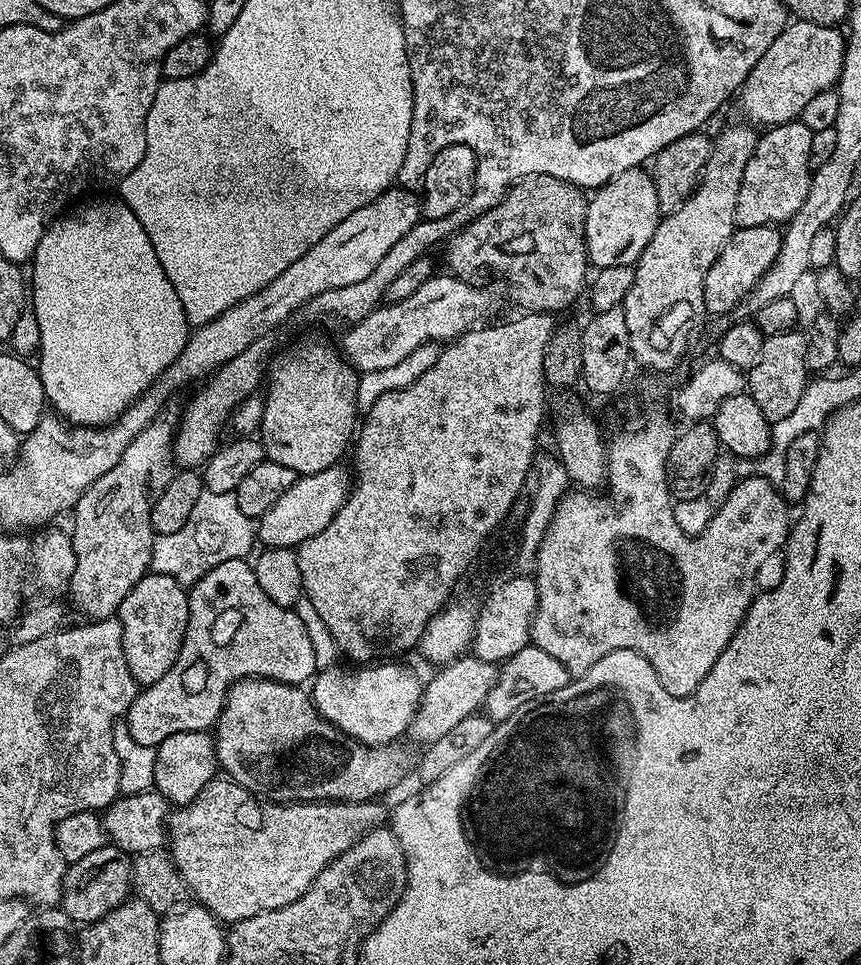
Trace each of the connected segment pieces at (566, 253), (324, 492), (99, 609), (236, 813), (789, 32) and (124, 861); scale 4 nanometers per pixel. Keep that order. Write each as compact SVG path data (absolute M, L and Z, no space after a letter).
M531 176L528 180L521 180L494 207L486 210L486 214L474 218L465 228L448 237L442 248L444 260L448 263L447 271L460 278L472 278L475 272L484 272L487 268L501 272L516 287L516 296L525 304L525 309L557 314L586 292L586 281L590 276L584 237L588 202L585 189L562 178Z
M344 466L301 475L294 486L290 486L290 490L286 490L286 494L282 494L282 498L274 502L274 506L266 510L266 514L258 517L255 535L259 543L264 548L299 548L302 542L314 538L314 534L322 534L322 530L330 526L334 514L338 514L349 491L350 472Z
M171 406L165 407L150 426L126 446L118 466L106 470L71 509L70 535L77 565L66 592L72 595L73 606L89 621L115 617L122 598L150 571L154 537L150 522L152 504L173 478L174 445L179 427L180 412Z
M217 778L204 787L198 794L194 802L177 807L169 815L166 825L166 848L170 853L174 866L178 874L184 879L184 887L189 893L193 892L195 903L201 904L203 908L208 909L208 913L215 916L221 922L227 922L229 925L236 924L239 920L252 918L263 912L278 910L282 906L290 906L318 878L318 874L327 864L337 860L342 853L350 850L356 845L357 840L364 837L365 832L372 832L375 828L381 827L386 820L386 808L380 805L376 800L361 800L358 804L346 804L343 802L329 802L326 800L302 800L294 804L278 804L271 800L263 799L259 796L253 796L242 786L238 786L234 781L227 778Z
M793 19L770 42L770 50L750 70L738 93L740 108L753 125L785 124L799 118L806 110L806 102L814 94L822 94L837 87L844 65L845 33L836 26L820 26L814 22Z
M108 842L93 853L86 854L86 858L78 858L78 862L65 867L60 904L69 920L80 926L87 926L123 904L132 891L132 861L129 853Z

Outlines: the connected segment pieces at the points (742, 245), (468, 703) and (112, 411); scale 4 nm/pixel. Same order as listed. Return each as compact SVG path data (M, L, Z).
M767 224L766 226L750 226L749 228L737 228L731 238L726 242L722 254L714 258L714 266L706 270L706 282L702 286L702 298L704 310L709 317L724 316L734 308L739 309L744 303L754 285L770 270L774 258L778 258L780 249L779 227Z
M465 654L450 663L443 665L440 672L432 681L423 685L420 694L420 705L414 714L412 724L408 727L407 739L412 739L419 746L427 746L438 742L438 738L444 737L462 718L470 718L477 715L483 709L484 699L490 694L490 690L496 681L497 665L490 662L482 662L482 658Z
M123 202L116 204L88 204L85 208L73 207L56 217L51 224L45 228L42 238L36 247L36 253L32 255L30 267L30 307L33 314L38 318L39 333L41 335L41 346L38 353L38 371L42 378L44 387L44 398L49 405L52 404L57 413L67 423L82 428L98 428L112 423L136 401L143 396L158 377L165 372L169 366L182 354L190 335L190 325L186 318L186 310L182 310L182 302L174 286L170 286L170 278L162 270L162 262L158 262L158 254L154 254L154 246L150 246L150 234L142 230L142 222Z

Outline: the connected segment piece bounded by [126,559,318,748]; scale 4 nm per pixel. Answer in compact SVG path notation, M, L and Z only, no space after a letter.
M247 559L226 561L214 566L196 584L191 585L187 593L186 638L183 639L182 650L178 650L174 666L170 666L170 670L166 670L158 682L137 691L134 702L128 707L126 723L130 738L134 738L138 746L157 748L166 742L166 738L170 738L170 734L208 732L224 709L224 697L240 680L277 680L300 686L311 681L318 671L316 648L299 611L270 602L262 586L258 586L255 567Z

